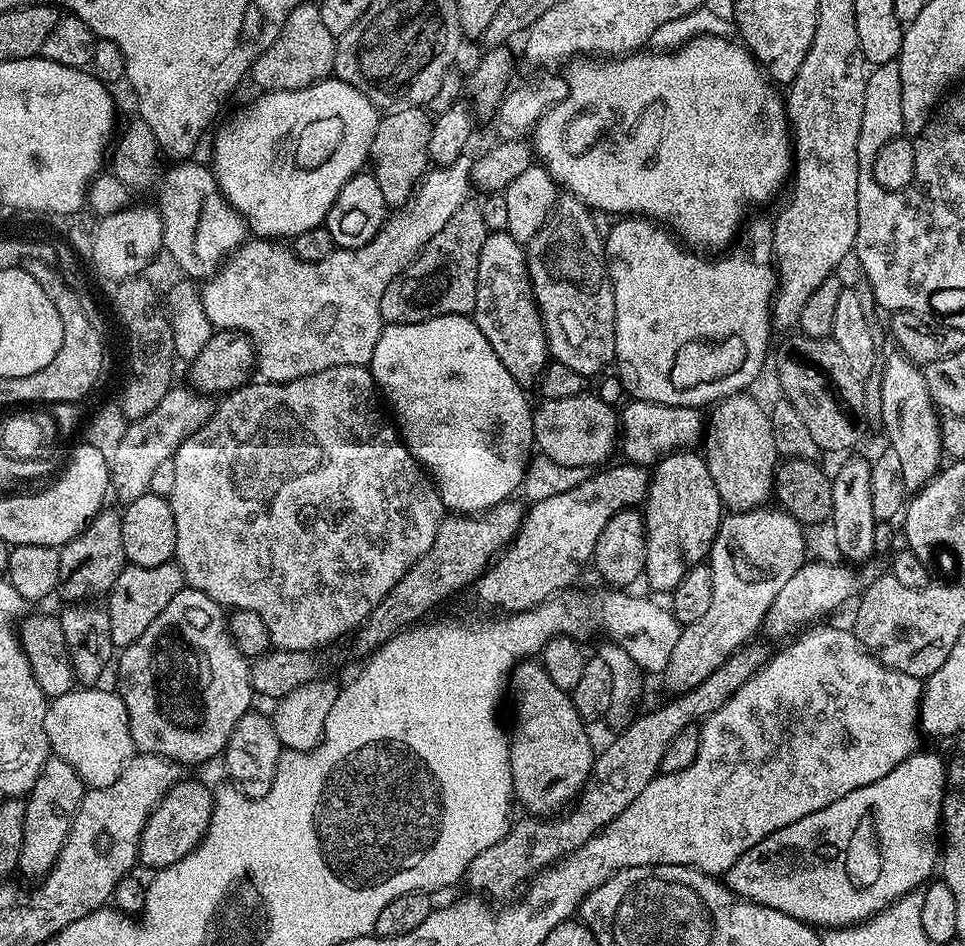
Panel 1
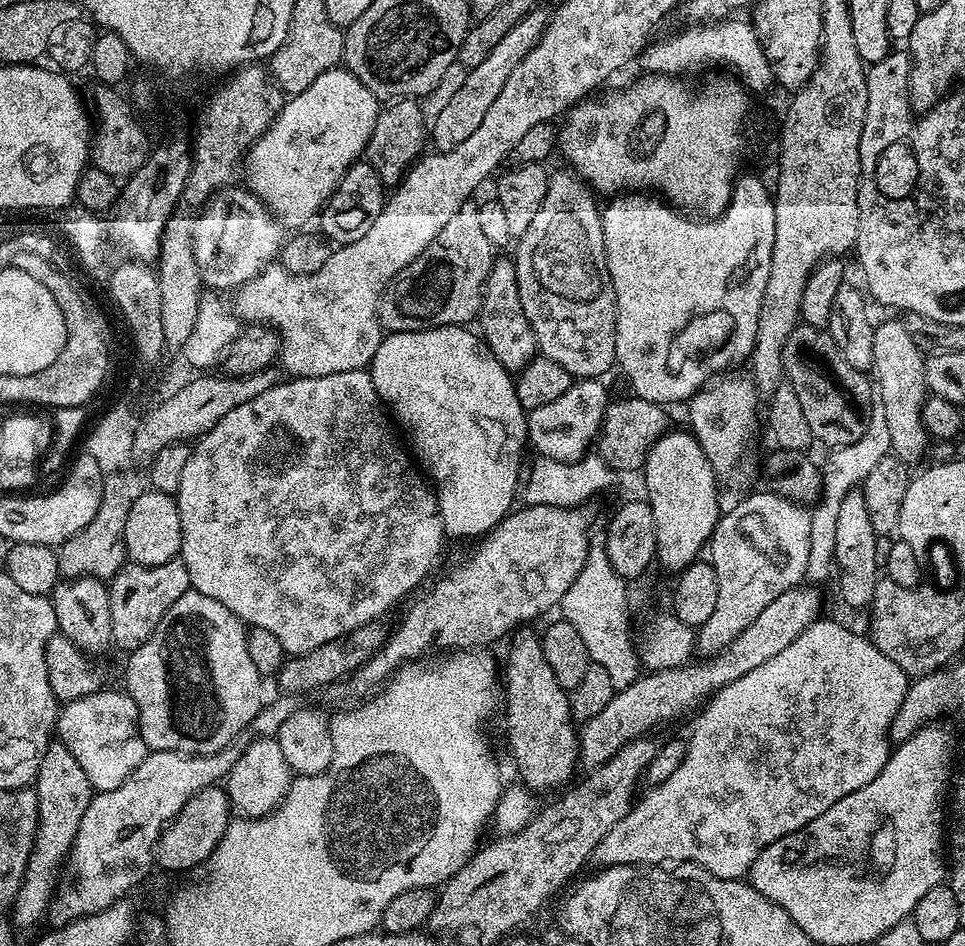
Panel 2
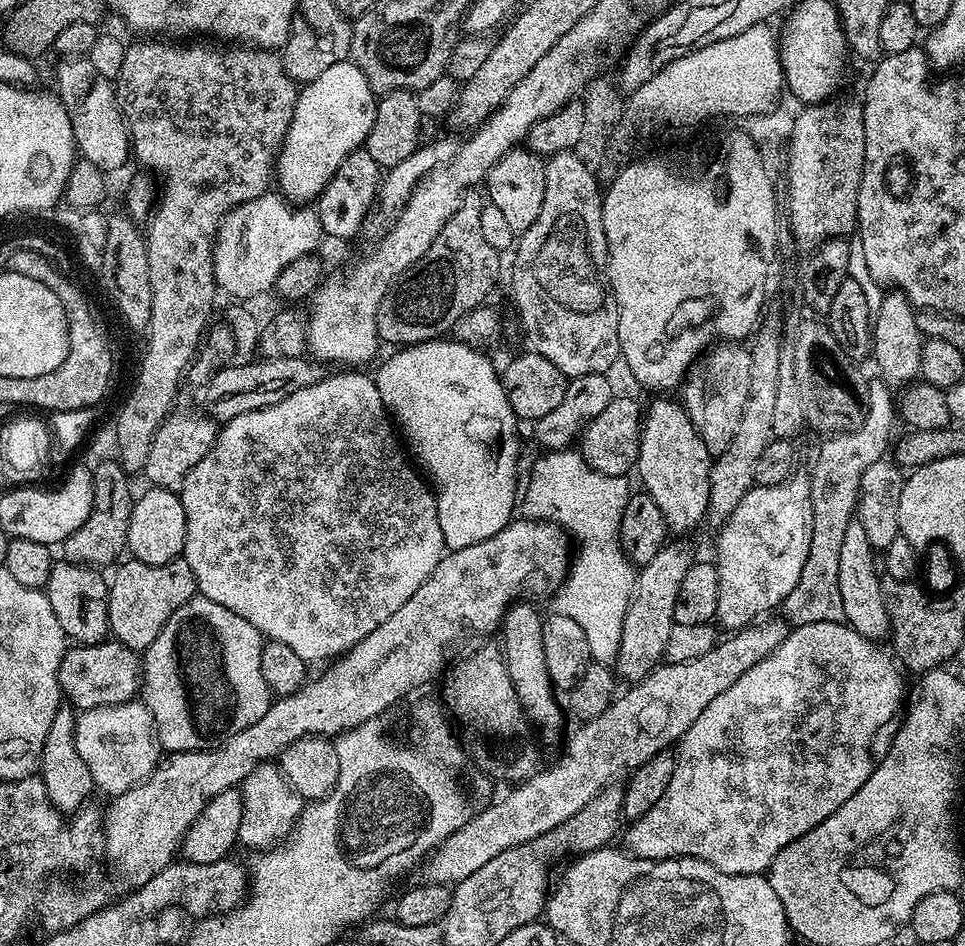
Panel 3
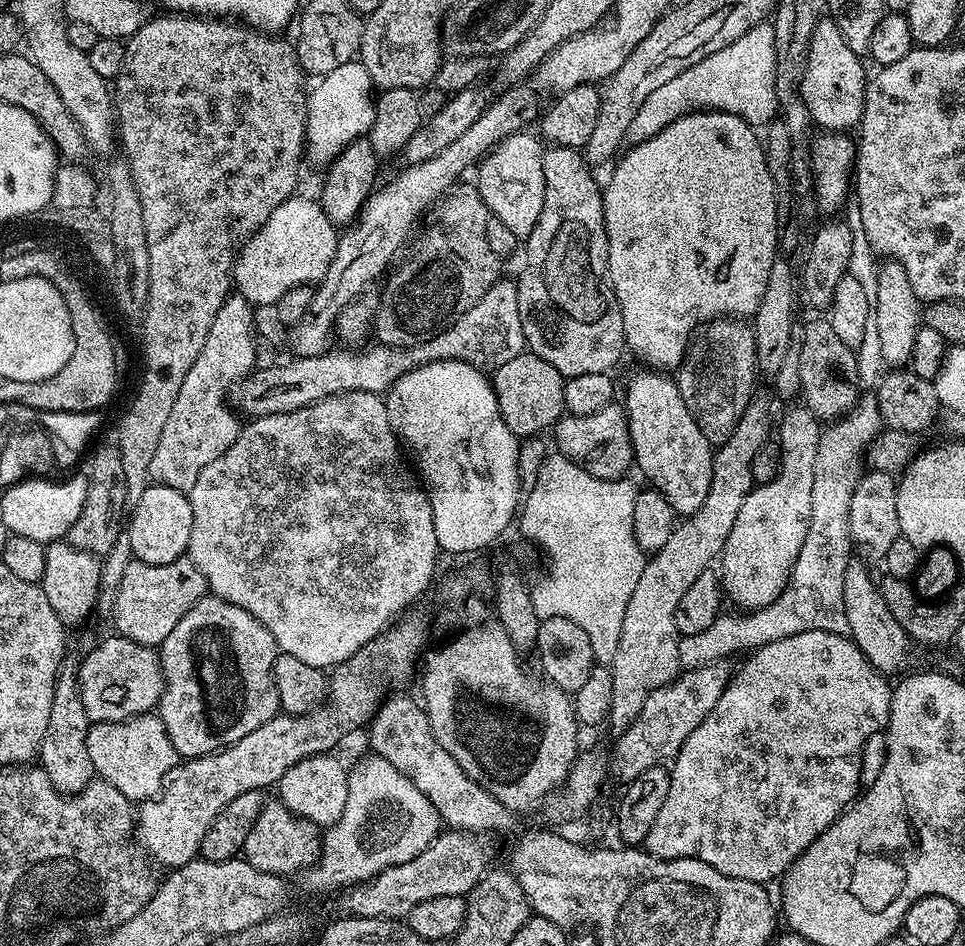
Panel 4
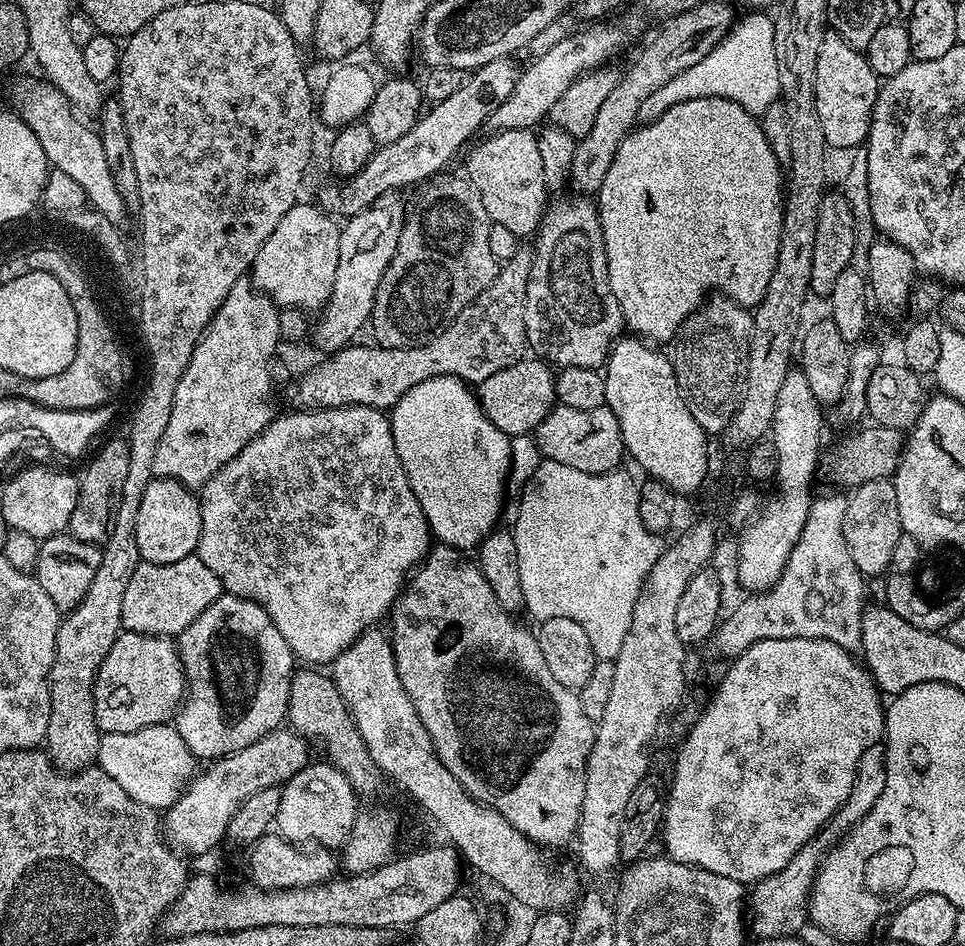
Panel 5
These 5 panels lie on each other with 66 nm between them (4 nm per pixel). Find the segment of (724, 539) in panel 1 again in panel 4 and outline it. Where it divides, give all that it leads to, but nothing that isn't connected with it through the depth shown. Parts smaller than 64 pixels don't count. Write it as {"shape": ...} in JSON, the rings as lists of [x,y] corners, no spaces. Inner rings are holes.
{"shape":[[[799,407],[778,420],[780,461],[776,476],[753,487],[746,502],[742,502],[742,510],[734,518],[734,530],[730,530],[718,560],[723,591],[740,610],[770,606],[782,594],[792,577],[802,542],[806,542],[806,530],[810,530],[810,490],[814,490],[814,457],[818,455],[822,424],[808,407]]]}

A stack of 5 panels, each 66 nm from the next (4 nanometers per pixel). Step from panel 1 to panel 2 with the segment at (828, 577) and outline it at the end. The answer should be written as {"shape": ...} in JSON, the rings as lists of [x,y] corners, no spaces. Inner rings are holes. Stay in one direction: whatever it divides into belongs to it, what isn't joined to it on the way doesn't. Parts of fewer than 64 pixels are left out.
{"shape":[[[797,586],[786,590],[786,594],[778,594],[758,618],[728,648],[717,652],[715,656],[701,659],[701,664],[689,662],[680,668],[671,668],[661,672],[641,674],[630,686],[619,689],[602,714],[583,721],[579,729],[580,764],[585,769],[597,768],[606,763],[622,746],[626,746],[639,736],[649,735],[659,724],[668,724],[679,718],[683,712],[699,709],[713,694],[725,688],[730,682],[742,678],[742,674],[750,674],[754,666],[762,666],[762,662],[770,662],[774,654],[782,654],[802,630],[806,630],[821,615],[820,596],[812,588]]]}

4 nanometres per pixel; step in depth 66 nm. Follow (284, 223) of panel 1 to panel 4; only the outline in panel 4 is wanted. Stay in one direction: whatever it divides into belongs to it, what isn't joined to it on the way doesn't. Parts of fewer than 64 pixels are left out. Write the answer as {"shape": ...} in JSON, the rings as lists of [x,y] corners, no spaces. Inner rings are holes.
{"shape":[[[359,59],[338,66],[338,70],[319,77],[320,84],[308,93],[308,138],[306,152],[321,166],[331,162],[350,142],[367,137],[376,117],[374,85],[366,66]]]}

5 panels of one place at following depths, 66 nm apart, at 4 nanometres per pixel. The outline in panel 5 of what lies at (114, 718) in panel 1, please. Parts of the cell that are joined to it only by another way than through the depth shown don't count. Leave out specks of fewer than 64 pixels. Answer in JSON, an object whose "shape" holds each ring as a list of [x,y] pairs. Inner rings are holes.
{"shape":[[[171,723],[146,726],[142,730],[134,730],[130,734],[103,733],[98,746],[96,764],[103,772],[110,774],[110,778],[114,778],[118,782],[118,786],[122,786],[122,790],[126,790],[126,794],[130,794],[130,798],[134,798],[134,802],[157,810],[167,810],[187,788],[188,781],[198,772],[197,757],[192,755],[186,742],[182,742],[182,734],[178,734],[178,730]]]}

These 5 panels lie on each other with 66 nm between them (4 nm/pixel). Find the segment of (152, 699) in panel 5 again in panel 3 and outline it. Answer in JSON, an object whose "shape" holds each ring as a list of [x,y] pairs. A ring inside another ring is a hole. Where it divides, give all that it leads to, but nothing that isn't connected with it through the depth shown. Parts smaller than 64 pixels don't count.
{"shape":[[[109,638],[103,644],[69,647],[61,658],[57,678],[63,699],[73,709],[124,704],[127,700],[137,699],[141,691],[142,660],[125,644]]]}

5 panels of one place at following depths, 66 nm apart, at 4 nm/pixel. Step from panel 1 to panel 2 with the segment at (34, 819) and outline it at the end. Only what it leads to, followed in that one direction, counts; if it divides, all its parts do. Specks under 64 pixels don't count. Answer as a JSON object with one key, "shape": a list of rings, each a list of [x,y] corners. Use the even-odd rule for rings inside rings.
{"shape":[[[51,742],[46,746],[34,787],[38,798],[36,837],[30,850],[30,858],[26,862],[20,892],[10,905],[10,918],[17,929],[32,928],[49,913],[61,879],[60,868],[62,872],[72,845],[76,843],[82,814],[86,814],[86,806],[90,806],[94,795],[90,778],[86,778],[86,770],[78,766],[78,758],[70,754],[67,746],[59,742]]]}

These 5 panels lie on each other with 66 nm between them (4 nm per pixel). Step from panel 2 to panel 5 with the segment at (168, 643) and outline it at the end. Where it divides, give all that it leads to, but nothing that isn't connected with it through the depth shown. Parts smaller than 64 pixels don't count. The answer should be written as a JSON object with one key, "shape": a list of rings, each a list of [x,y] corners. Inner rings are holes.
{"shape":[[[220,595],[180,632],[178,651],[184,667],[186,695],[174,717],[174,726],[193,756],[204,762],[218,760],[250,746],[250,742],[258,742],[258,738],[277,731],[285,723],[292,673],[298,661],[270,614],[266,614],[258,602],[241,596]]]}

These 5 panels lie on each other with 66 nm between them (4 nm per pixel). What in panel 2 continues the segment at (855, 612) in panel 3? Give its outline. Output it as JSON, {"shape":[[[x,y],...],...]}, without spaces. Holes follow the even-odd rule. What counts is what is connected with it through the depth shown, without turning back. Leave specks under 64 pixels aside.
{"shape":[[[858,490],[848,492],[838,512],[833,563],[836,571],[838,570],[840,596],[852,608],[867,609],[872,603],[872,595],[880,580],[878,542],[880,542],[878,533],[871,525],[863,493]]]}

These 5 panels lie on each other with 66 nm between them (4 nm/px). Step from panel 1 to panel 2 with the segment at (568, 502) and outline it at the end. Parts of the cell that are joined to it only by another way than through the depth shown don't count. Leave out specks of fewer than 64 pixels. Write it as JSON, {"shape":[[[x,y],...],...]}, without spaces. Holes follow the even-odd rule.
{"shape":[[[520,506],[508,513],[461,564],[456,564],[445,576],[431,581],[429,592],[421,591],[416,601],[404,612],[404,621],[393,627],[388,641],[372,658],[352,673],[350,683],[356,698],[368,698],[387,681],[396,669],[427,657],[436,644],[440,632],[440,644],[444,650],[480,650],[483,644],[507,637],[517,631],[527,620],[540,616],[557,607],[560,599],[574,586],[574,578],[582,574],[586,566],[590,539],[588,540],[588,516],[583,507],[559,508],[558,506]]]}

